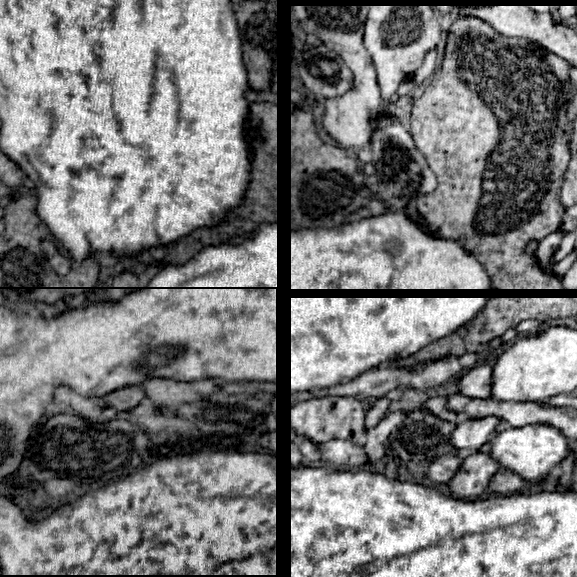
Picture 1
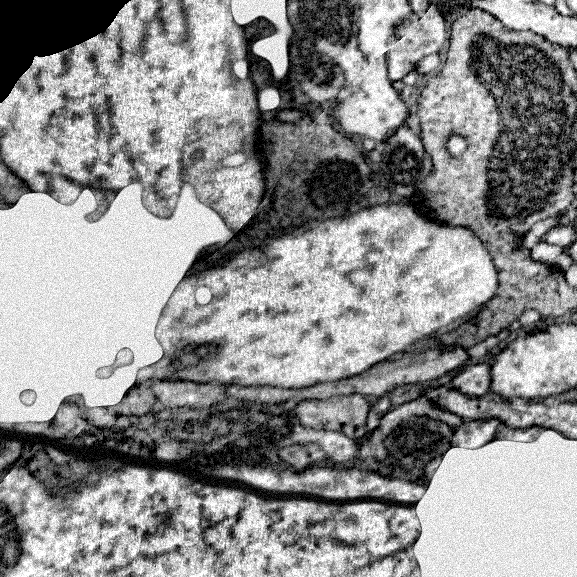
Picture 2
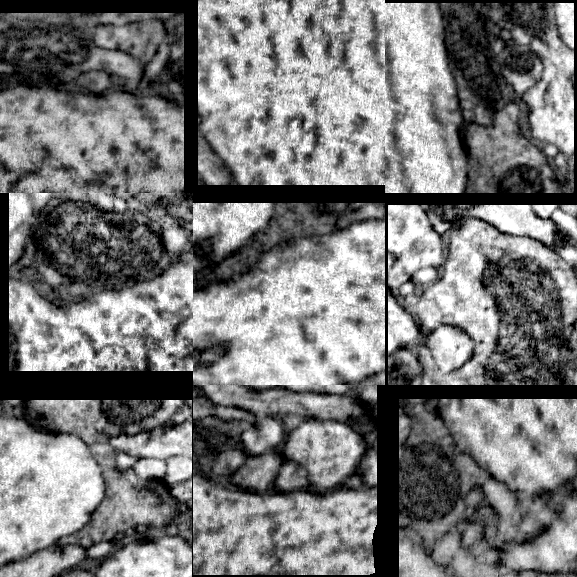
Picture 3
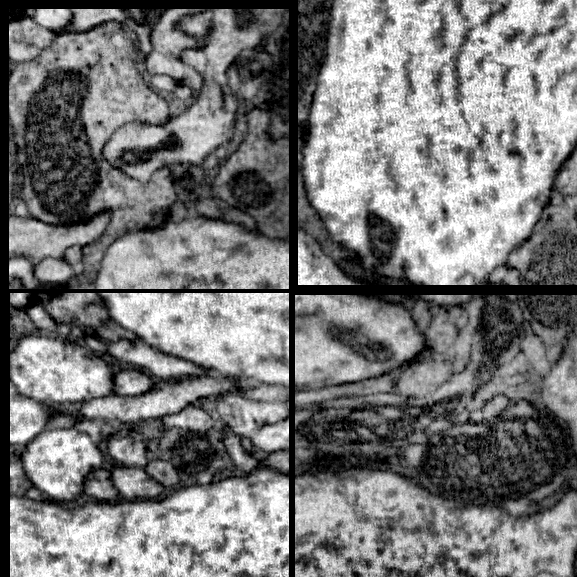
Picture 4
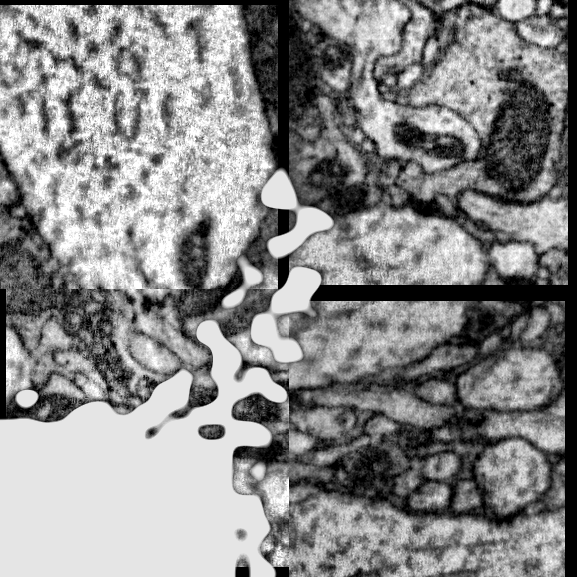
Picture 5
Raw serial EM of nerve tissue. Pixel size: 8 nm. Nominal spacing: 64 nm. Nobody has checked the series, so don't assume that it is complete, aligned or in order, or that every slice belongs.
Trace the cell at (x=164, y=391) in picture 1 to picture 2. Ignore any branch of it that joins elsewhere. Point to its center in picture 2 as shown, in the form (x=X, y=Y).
(x=172, y=393)

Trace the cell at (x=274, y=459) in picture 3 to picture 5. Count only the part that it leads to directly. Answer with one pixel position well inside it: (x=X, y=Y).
(x=434, y=498)

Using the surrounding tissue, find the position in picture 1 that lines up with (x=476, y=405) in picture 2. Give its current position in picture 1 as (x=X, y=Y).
(x=473, y=409)

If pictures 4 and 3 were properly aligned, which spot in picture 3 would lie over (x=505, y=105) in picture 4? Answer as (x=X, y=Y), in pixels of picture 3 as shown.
(x=278, y=101)

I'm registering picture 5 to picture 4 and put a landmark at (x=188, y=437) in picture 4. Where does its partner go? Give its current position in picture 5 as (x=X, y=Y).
(x=386, y=445)

